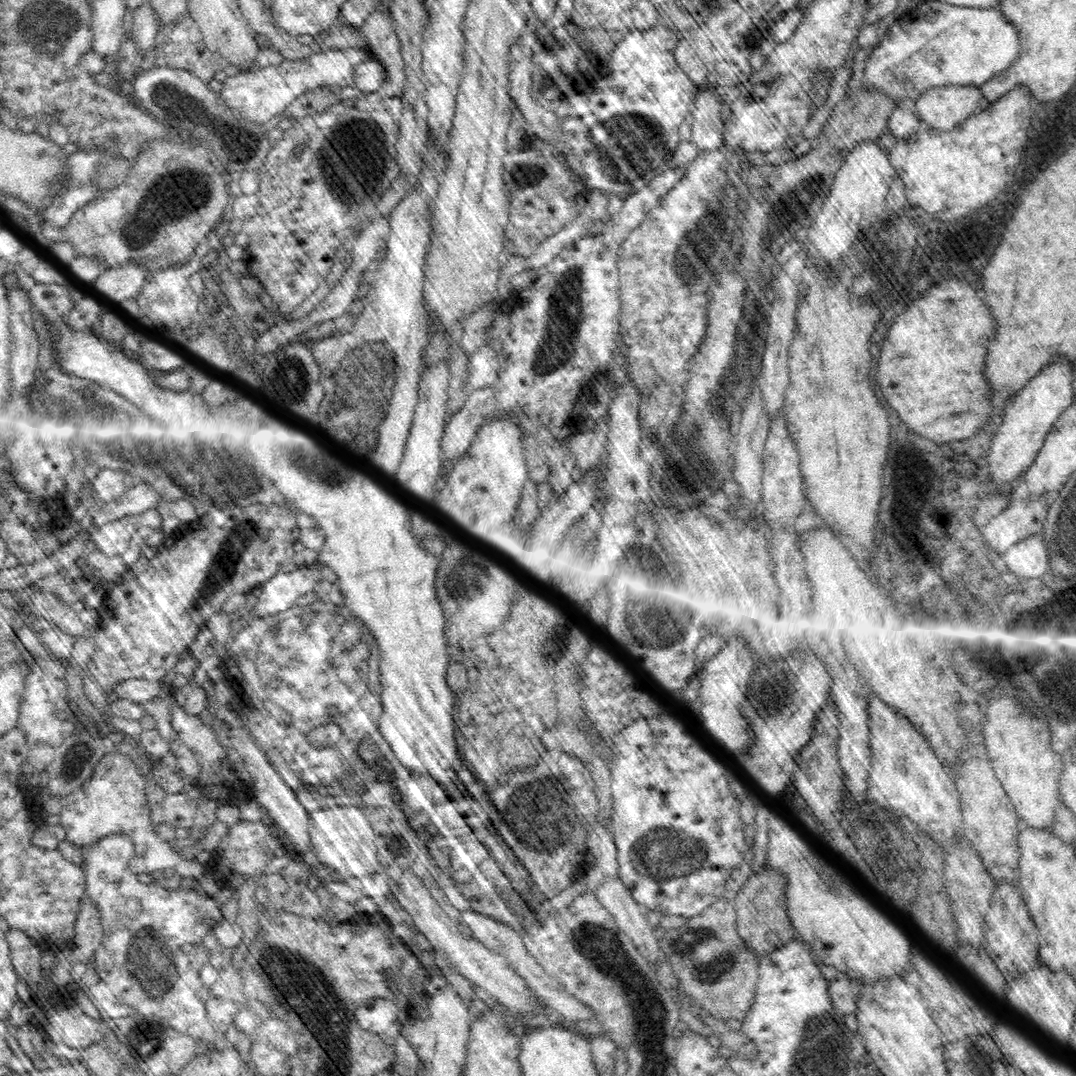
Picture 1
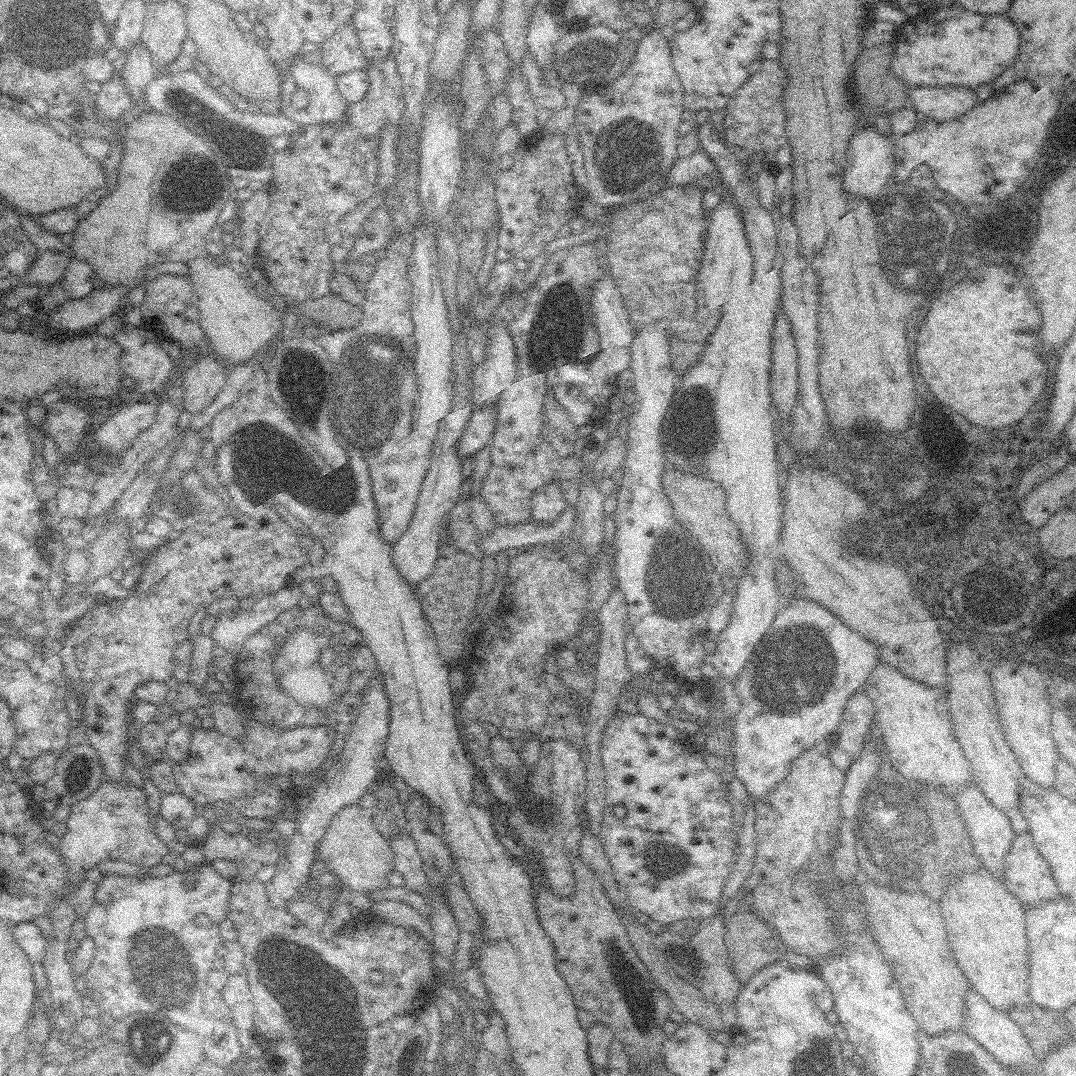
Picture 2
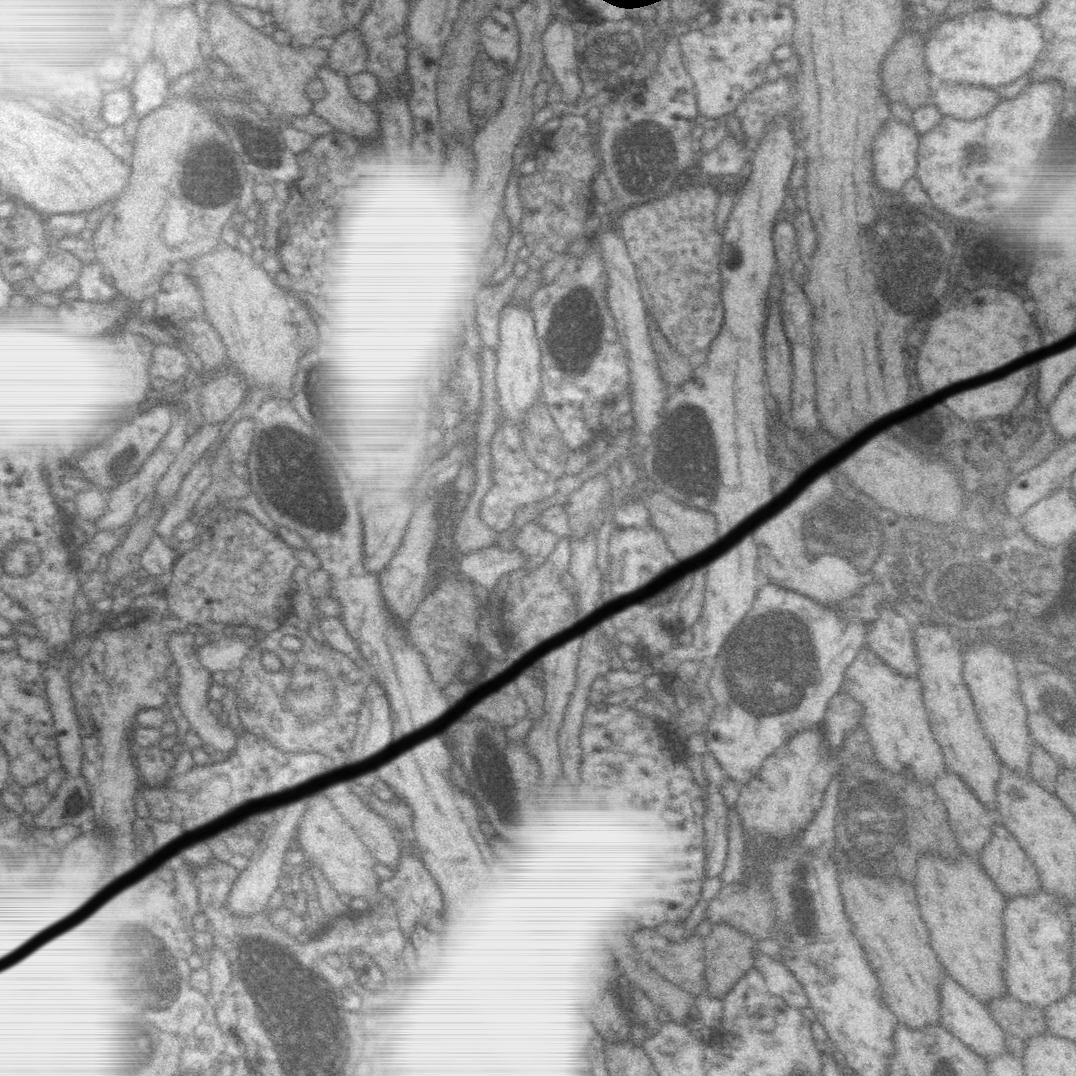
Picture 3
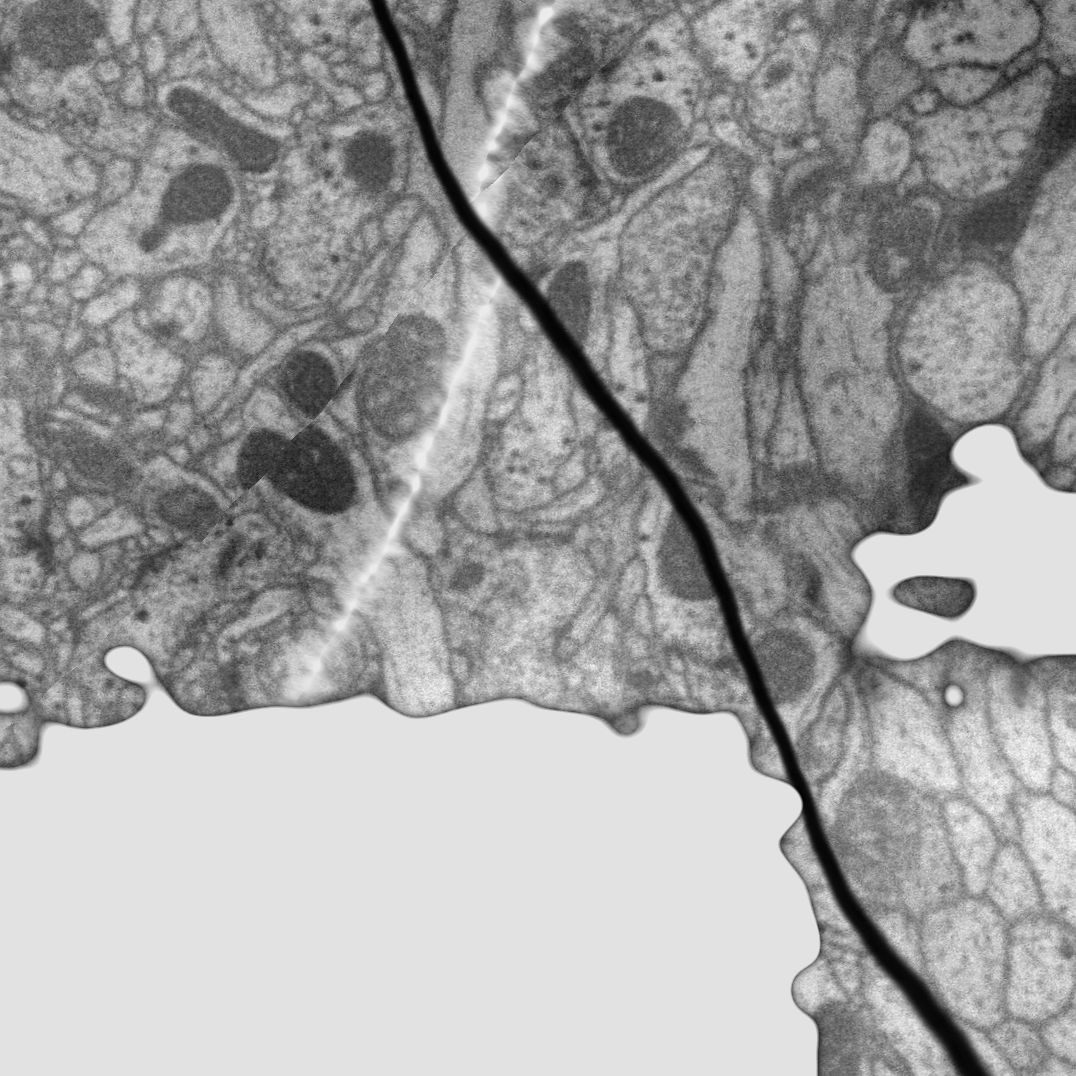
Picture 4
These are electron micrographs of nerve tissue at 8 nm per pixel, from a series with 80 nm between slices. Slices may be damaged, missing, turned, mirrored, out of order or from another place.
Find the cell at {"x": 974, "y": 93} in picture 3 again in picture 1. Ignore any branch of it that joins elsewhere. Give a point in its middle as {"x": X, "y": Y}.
{"x": 943, "y": 108}

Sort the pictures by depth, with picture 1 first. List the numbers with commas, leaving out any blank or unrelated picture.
1, 4, 2, 3

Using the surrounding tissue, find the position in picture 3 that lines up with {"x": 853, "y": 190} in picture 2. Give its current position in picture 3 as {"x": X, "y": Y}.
{"x": 874, "y": 194}

